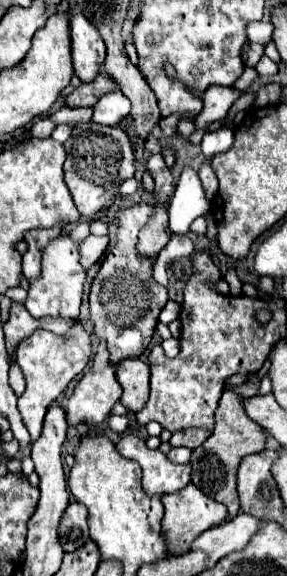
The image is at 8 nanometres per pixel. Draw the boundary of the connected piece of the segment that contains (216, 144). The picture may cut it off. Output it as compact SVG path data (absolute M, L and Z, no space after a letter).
M221 128L207 132L201 140L201 150L207 158L213 158L219 152L227 152L233 146L233 128Z

